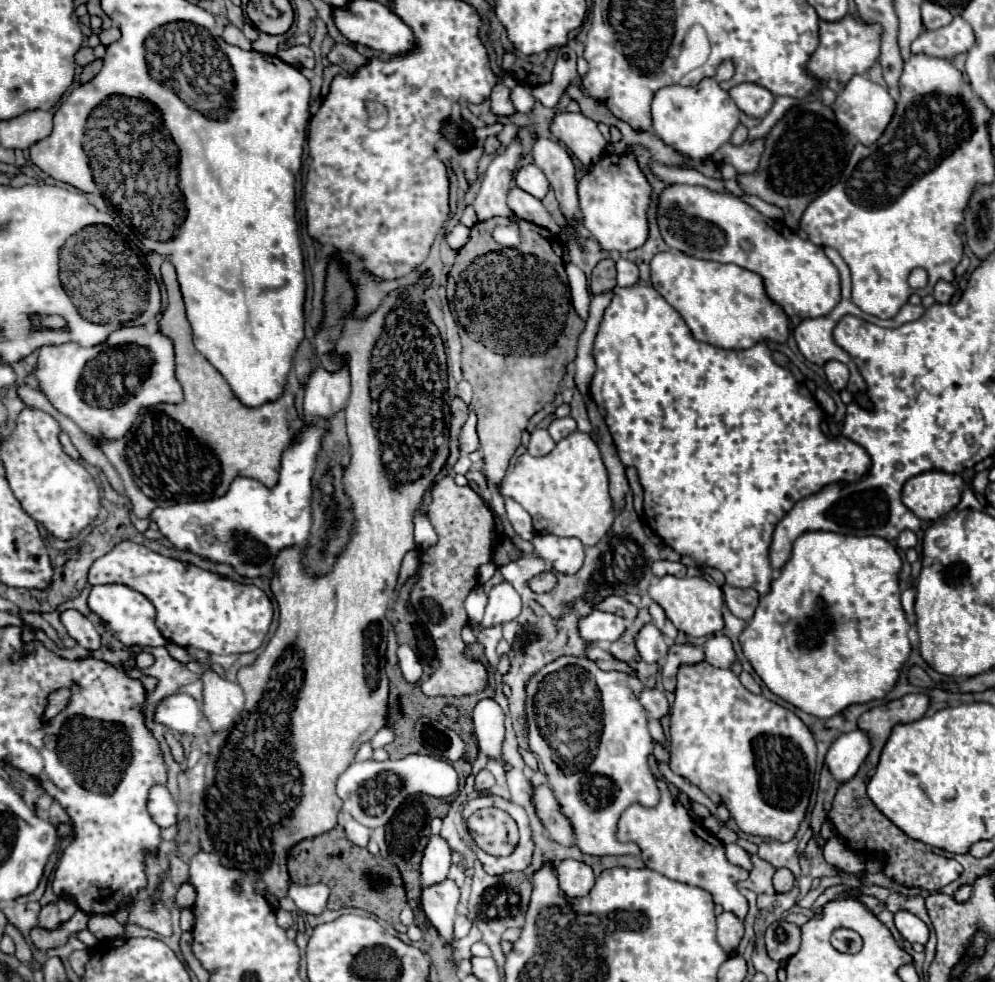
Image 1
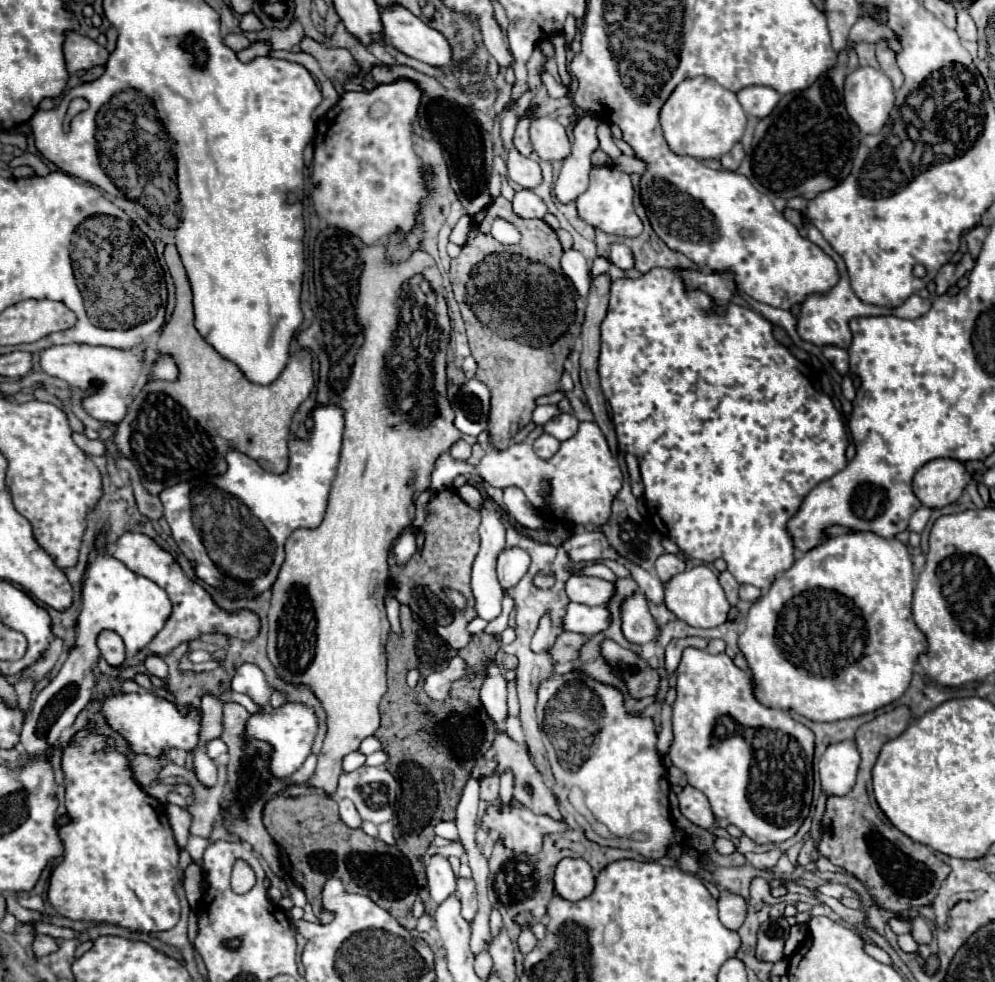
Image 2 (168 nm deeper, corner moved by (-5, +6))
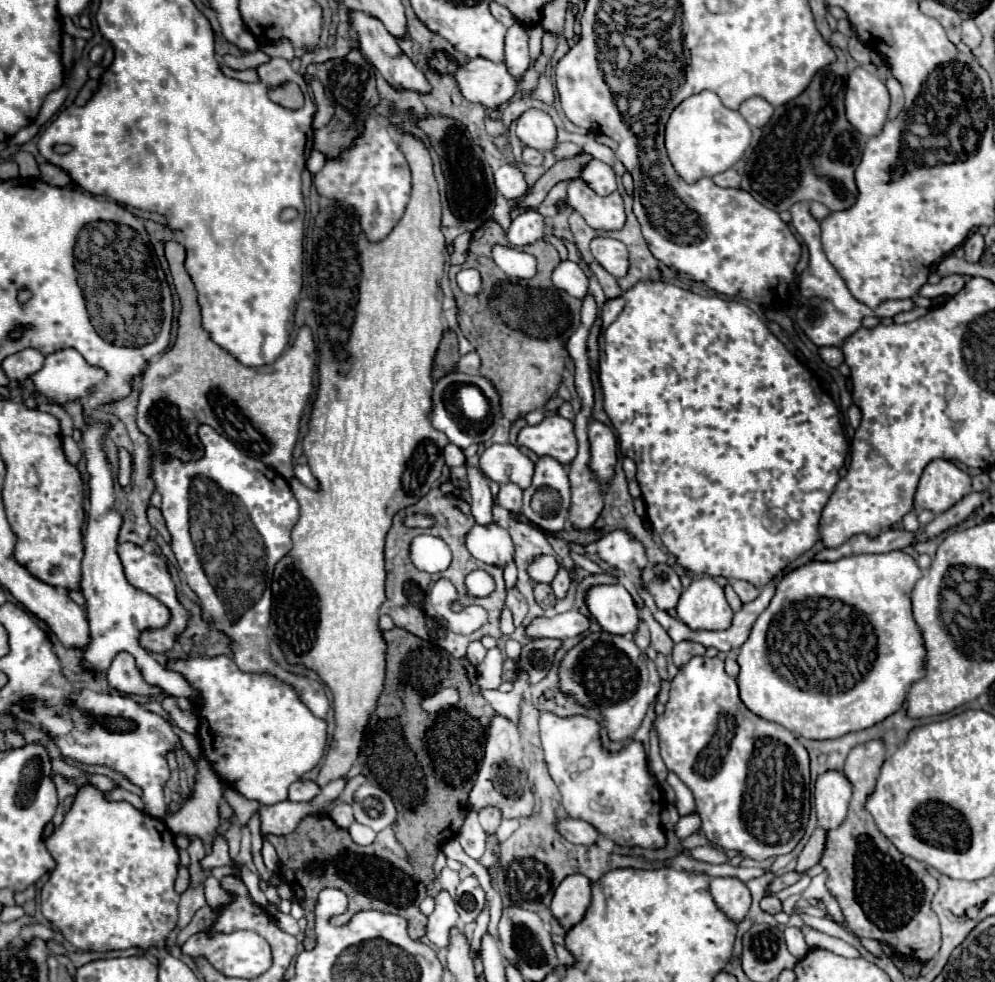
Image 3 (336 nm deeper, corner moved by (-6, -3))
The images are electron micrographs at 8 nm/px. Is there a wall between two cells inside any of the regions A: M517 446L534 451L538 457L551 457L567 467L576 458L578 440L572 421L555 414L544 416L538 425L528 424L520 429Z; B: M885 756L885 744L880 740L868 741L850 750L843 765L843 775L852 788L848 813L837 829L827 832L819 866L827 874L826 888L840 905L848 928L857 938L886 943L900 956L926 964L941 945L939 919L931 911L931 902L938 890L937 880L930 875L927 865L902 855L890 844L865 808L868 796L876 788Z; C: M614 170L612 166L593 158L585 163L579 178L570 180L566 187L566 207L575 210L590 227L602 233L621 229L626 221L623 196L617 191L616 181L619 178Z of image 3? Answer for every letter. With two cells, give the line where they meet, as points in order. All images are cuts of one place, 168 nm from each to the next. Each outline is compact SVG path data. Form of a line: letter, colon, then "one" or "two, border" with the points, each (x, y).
A: one
B: one
C: two, border (579, 178), (600, 195), (610, 194), (616, 190)

